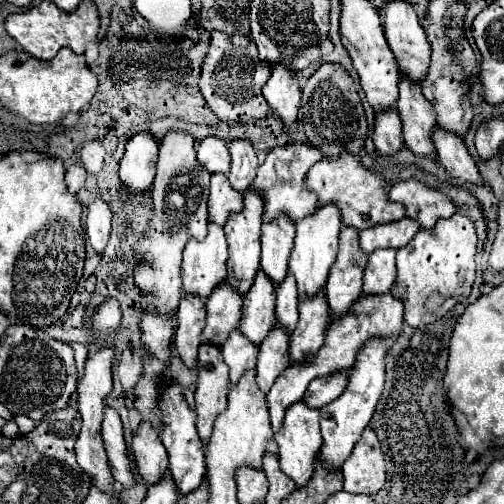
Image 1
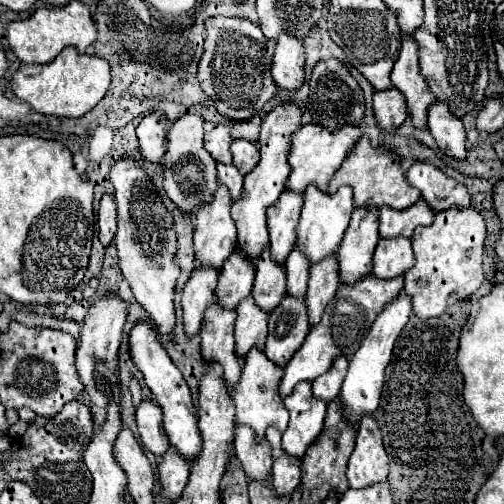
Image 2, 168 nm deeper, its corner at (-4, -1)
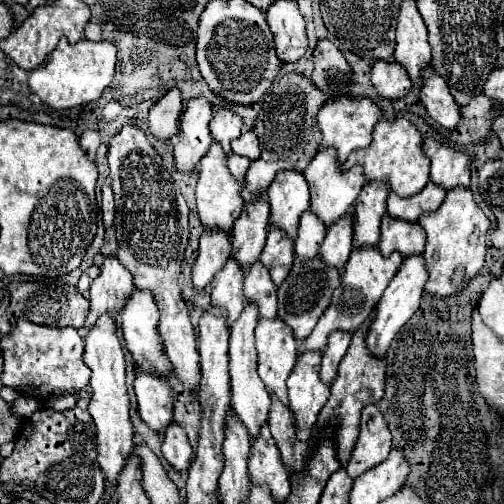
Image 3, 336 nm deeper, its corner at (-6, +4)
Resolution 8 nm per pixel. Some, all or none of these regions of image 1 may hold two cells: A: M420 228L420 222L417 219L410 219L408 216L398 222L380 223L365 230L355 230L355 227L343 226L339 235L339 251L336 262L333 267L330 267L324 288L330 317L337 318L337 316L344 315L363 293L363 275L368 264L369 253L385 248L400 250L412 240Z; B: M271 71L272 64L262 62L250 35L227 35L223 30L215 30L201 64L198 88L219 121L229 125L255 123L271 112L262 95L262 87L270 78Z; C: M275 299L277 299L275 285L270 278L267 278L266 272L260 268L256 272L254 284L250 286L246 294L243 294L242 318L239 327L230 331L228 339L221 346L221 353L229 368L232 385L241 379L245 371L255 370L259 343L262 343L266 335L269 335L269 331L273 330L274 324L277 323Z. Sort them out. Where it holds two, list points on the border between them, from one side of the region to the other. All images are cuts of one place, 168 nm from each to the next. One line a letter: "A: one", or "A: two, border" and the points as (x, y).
A: two, border (359, 230), (358, 245), (368, 254)
B: one
C: two, border (236, 328), (247, 338), (258, 346)

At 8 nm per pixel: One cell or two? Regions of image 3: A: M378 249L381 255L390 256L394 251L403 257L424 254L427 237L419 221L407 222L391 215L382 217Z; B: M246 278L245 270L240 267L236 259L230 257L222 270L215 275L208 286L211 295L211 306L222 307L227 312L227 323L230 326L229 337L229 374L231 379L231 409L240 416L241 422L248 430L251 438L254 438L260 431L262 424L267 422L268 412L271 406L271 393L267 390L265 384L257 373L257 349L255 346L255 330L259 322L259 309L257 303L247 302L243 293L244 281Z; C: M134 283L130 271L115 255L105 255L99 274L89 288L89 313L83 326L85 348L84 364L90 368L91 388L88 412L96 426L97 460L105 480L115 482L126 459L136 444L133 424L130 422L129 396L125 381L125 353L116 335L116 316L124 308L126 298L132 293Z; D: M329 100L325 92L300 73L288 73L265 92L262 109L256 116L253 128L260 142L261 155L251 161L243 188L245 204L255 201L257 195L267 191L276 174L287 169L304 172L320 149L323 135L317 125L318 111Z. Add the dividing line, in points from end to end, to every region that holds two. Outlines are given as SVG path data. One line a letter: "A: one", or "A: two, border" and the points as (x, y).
A: one
B: two, border (246, 301), (239, 317), (229, 324)
C: two, border (115, 317), (111, 313), (103, 313), (86, 331)
D: one

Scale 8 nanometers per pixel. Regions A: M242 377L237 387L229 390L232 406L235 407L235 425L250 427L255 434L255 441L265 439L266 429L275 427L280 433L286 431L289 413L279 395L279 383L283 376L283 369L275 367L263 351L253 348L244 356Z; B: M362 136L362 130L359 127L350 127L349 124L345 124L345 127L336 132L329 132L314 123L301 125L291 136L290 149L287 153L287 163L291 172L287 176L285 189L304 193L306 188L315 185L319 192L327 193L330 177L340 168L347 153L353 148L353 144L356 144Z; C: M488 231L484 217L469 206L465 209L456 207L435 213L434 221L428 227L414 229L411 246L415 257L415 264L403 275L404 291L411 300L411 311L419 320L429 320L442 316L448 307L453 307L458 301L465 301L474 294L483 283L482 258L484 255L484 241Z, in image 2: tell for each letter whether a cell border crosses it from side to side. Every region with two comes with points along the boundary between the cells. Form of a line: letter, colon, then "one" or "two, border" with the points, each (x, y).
A: one
B: one
C: one

